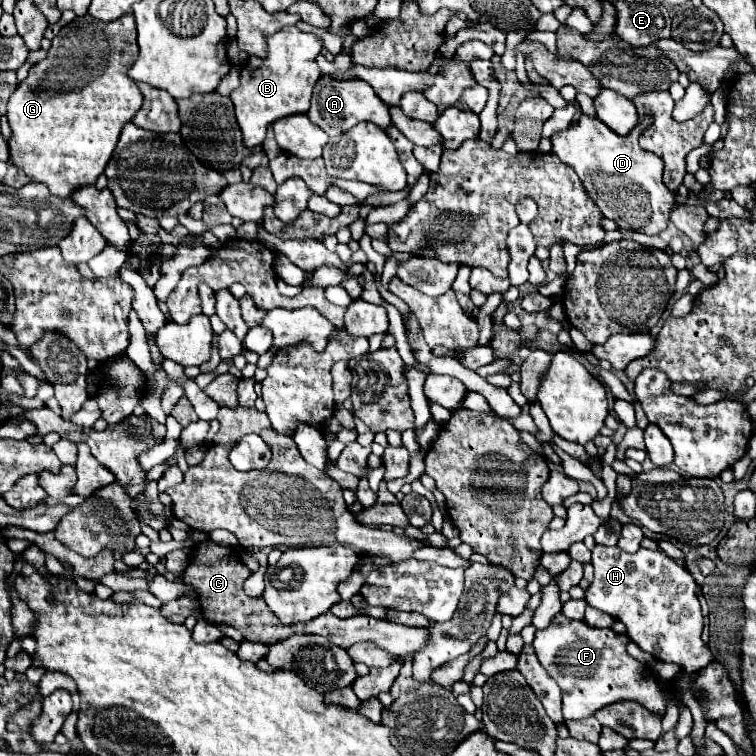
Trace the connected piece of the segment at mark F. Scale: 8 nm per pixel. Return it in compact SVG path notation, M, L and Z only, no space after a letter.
M561 612L551 620L551 624L545 630L537 630L535 640L533 640L533 648L535 648L539 664L547 670L547 674L559 684L559 688L563 692L563 716L565 716L565 720L581 720L581 718L593 716L595 710L599 710L601 706L621 702L621 700L633 700L657 716L665 716L665 710L667 710L671 700L675 702L677 708L685 706L681 700L681 690L673 682L671 682L671 688L665 688L653 676L649 666L637 662L635 658L631 658L627 654L627 650L625 650L627 642L629 642L629 638L625 634L615 634L611 628L585 626L585 622L577 622L573 618L567 618Z

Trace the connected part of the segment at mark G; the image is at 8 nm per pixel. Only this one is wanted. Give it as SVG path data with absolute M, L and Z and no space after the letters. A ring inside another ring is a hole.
M89 14L77 16L73 22L63 26L61 32L53 38L53 46L47 58L37 62L29 70L29 76L17 86L7 104L7 118L13 130L13 136L9 140L11 162L35 182L43 182L51 190L51 194L61 198L69 198L71 192L79 186L95 184L97 176L105 170L115 150L123 126L135 116L143 102L143 94L137 82L127 76L129 66L139 56L133 16L125 14L113 20L113 26L109 26L109 30L117 30L117 38L97 38L101 36L101 20ZM45 86L75 86L77 90L53 92Z

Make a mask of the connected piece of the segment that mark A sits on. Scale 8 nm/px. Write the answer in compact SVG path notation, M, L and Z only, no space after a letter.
M347 78L347 80L321 80L317 82L313 90L313 106L309 108L309 120L315 122L319 128L323 128L329 136L335 136L339 132L351 130L357 122L373 122L381 130L385 130L391 124L391 114L389 106L377 98L375 90L357 78Z

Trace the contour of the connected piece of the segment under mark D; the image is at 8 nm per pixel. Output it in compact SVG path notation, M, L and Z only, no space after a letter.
M583 114L577 126L569 126L565 132L551 136L553 154L573 166L601 214L621 230L635 230L647 236L655 236L667 228L671 208L675 206L675 194L661 180L663 162L655 154L641 150L637 142L642 130L652 124L653 118L648 115L633 129L633 134L621 138L601 120Z

